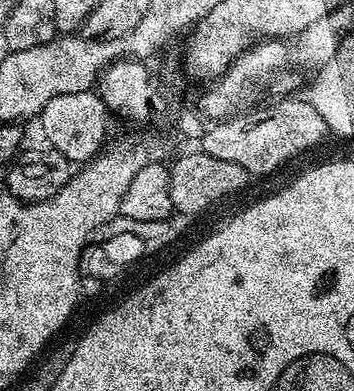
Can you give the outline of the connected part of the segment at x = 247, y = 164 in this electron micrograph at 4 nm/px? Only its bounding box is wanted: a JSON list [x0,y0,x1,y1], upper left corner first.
[201,98,328,176]

